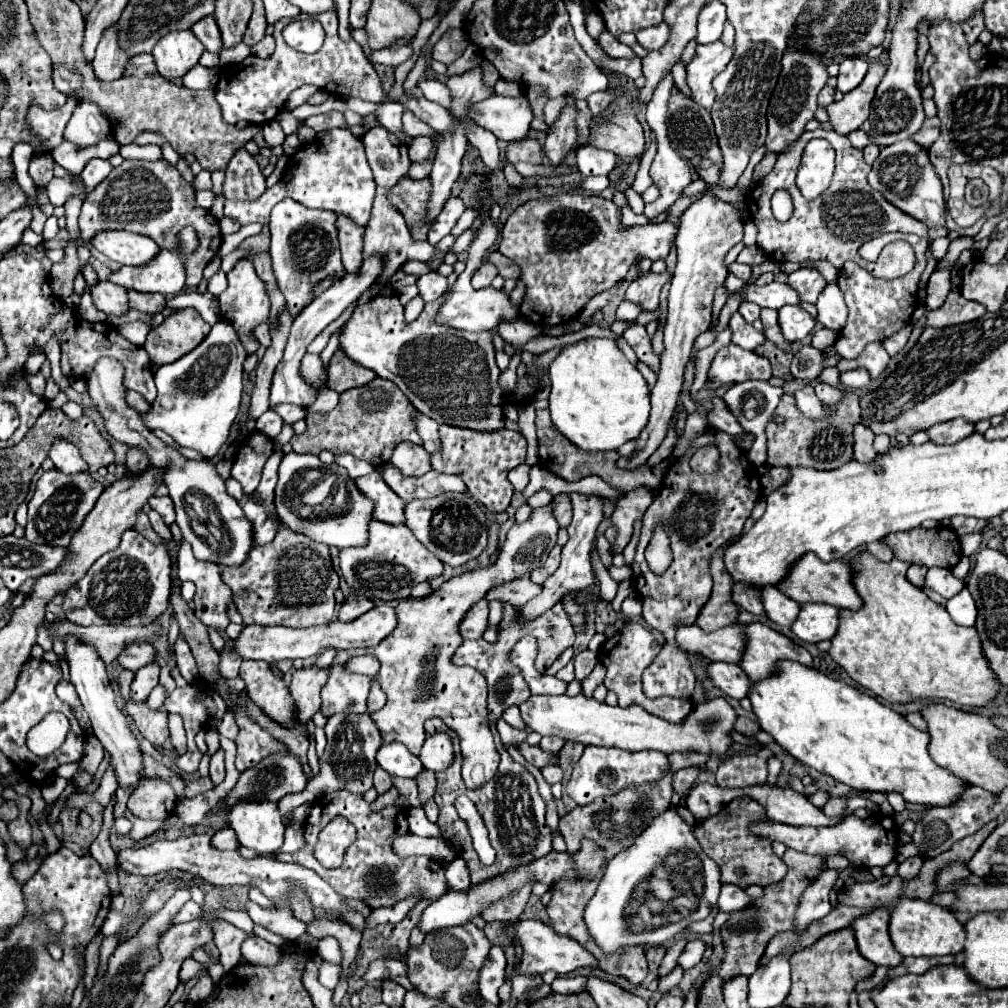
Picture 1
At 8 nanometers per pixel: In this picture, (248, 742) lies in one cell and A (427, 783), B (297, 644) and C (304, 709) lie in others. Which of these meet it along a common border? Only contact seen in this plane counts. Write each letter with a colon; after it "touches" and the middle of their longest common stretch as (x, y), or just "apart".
A: apart
B: apart
C: apart

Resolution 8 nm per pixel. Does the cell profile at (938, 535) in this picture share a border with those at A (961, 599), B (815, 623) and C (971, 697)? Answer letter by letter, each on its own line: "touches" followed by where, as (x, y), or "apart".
A: apart
B: apart
C: touches (903, 560)

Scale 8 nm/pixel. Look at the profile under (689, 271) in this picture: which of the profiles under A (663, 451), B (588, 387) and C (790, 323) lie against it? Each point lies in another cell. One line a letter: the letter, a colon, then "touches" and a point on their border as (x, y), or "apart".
A: touches (658, 445)
B: touches (648, 417)
C: apart

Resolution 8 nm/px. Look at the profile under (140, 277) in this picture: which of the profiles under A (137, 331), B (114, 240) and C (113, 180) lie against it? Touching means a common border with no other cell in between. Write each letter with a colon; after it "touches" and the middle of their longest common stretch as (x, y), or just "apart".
A: apart
B: touches (142, 265)
C: touches (185, 254)

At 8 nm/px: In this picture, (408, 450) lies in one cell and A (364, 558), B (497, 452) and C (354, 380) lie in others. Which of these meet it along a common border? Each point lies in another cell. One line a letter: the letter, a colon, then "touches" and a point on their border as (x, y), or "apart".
A: apart
B: touches (429, 461)
C: apart

